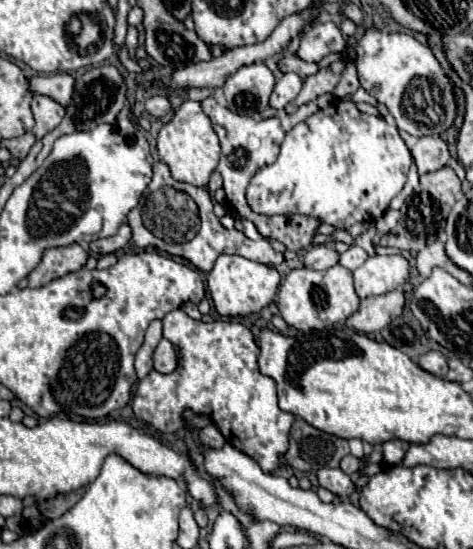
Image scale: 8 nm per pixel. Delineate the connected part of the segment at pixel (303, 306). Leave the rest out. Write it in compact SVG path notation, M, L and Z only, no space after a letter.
M334 265L326 271L316 271L316 269L294 269L286 275L286 279L280 283L278 291L278 301L276 301L282 319L292 325L294 329L308 331L308 329L324 329L328 325L346 321L354 311L360 307L360 297L354 291L354 281L352 281L352 271Z

